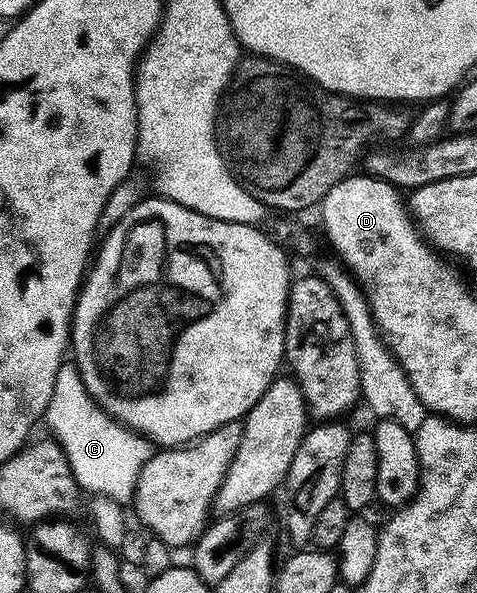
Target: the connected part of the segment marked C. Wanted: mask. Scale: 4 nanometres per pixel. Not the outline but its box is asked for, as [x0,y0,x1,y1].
[44,364,152,504]

